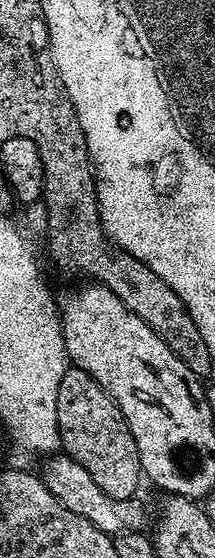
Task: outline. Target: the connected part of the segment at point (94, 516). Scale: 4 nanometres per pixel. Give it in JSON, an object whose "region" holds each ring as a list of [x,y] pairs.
{"region":[[[49,455],[44,461],[45,466],[39,469],[39,476],[45,482],[47,491],[51,491],[51,495],[59,499],[59,503],[63,503],[67,511],[75,511],[75,515],[83,515],[87,523],[95,523],[99,531],[110,535],[140,533],[146,528],[145,509],[140,505],[140,500],[131,497],[111,499],[111,495],[107,495],[107,491],[102,491],[99,483],[95,483],[95,479],[91,479],[91,475],[87,475],[83,467],[79,467],[79,463],[75,463],[75,459],[67,455]]]}

